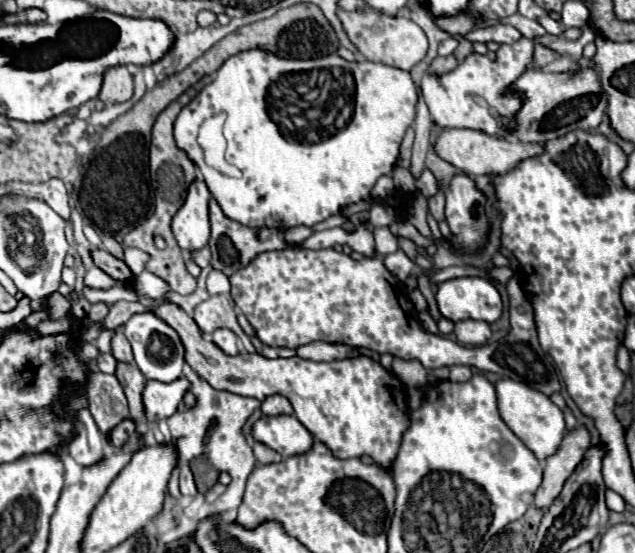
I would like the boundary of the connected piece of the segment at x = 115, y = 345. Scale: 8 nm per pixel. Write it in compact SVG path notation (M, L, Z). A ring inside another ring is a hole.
M116 330L116 334L112 336L112 354L120 362L132 362L132 348L122 330Z

